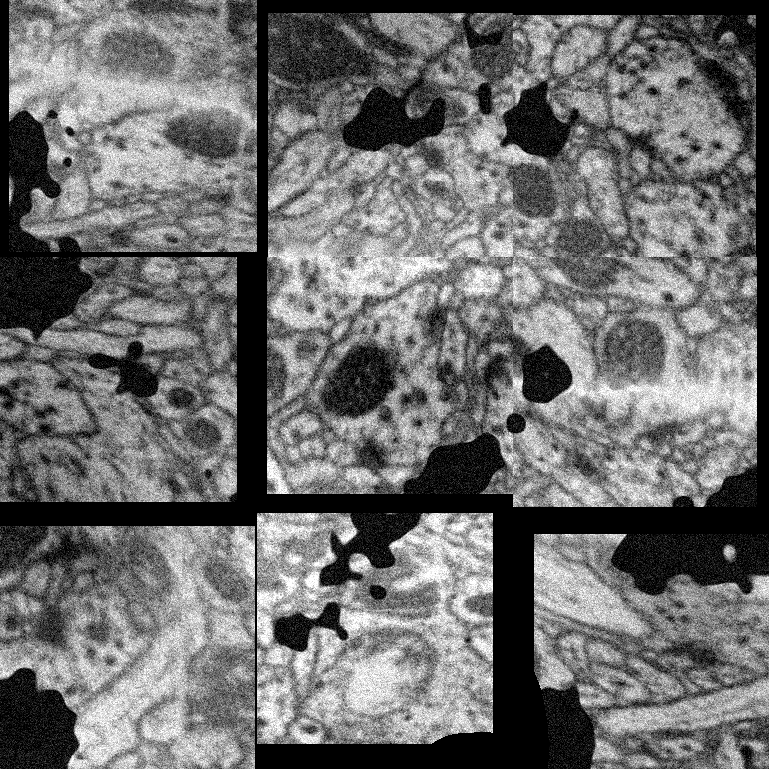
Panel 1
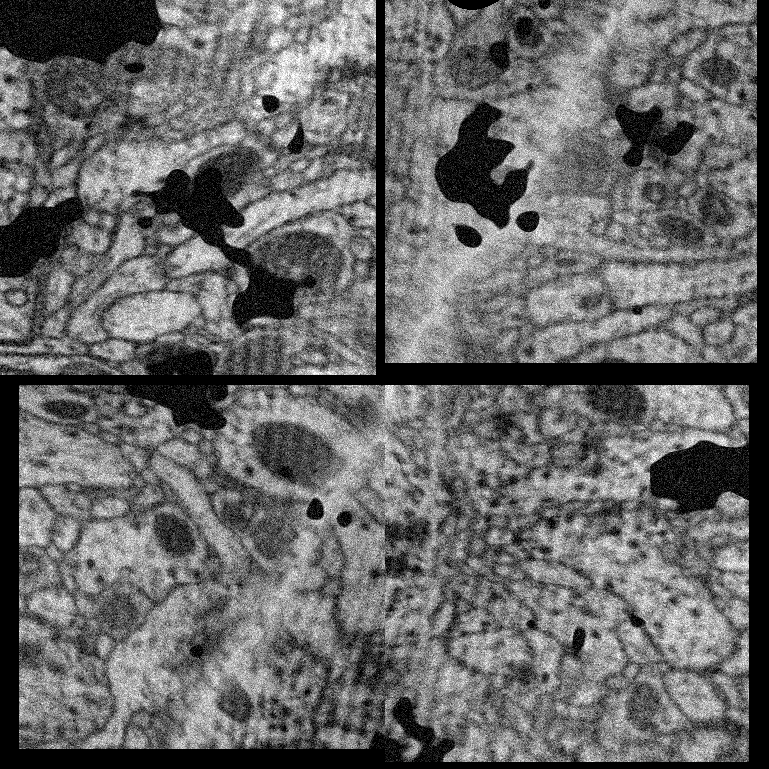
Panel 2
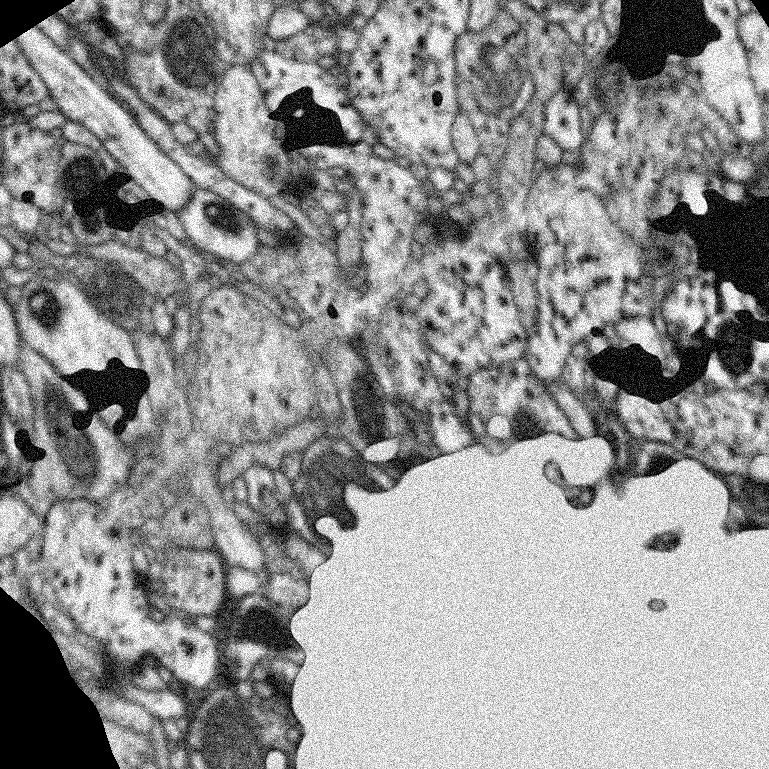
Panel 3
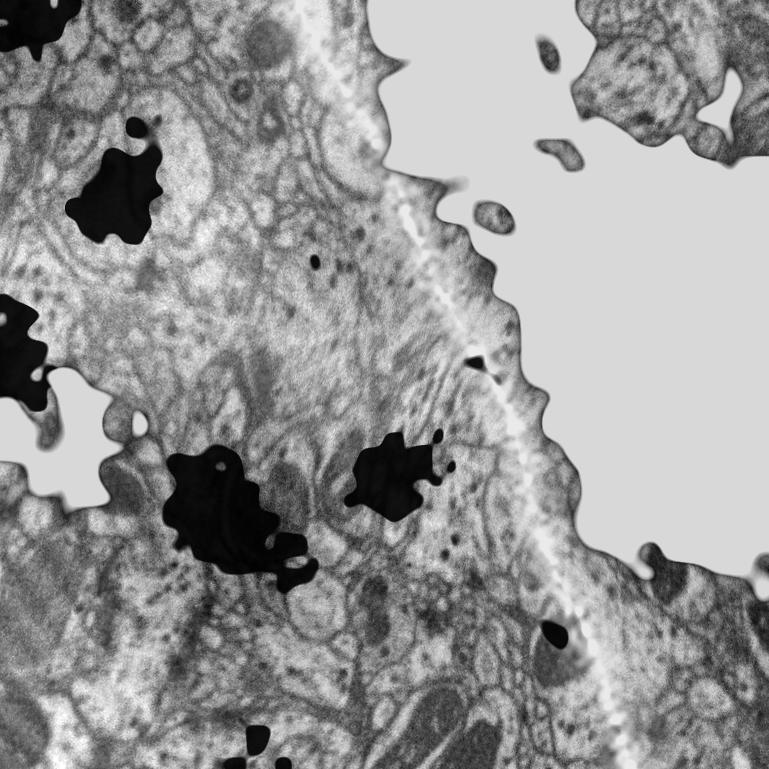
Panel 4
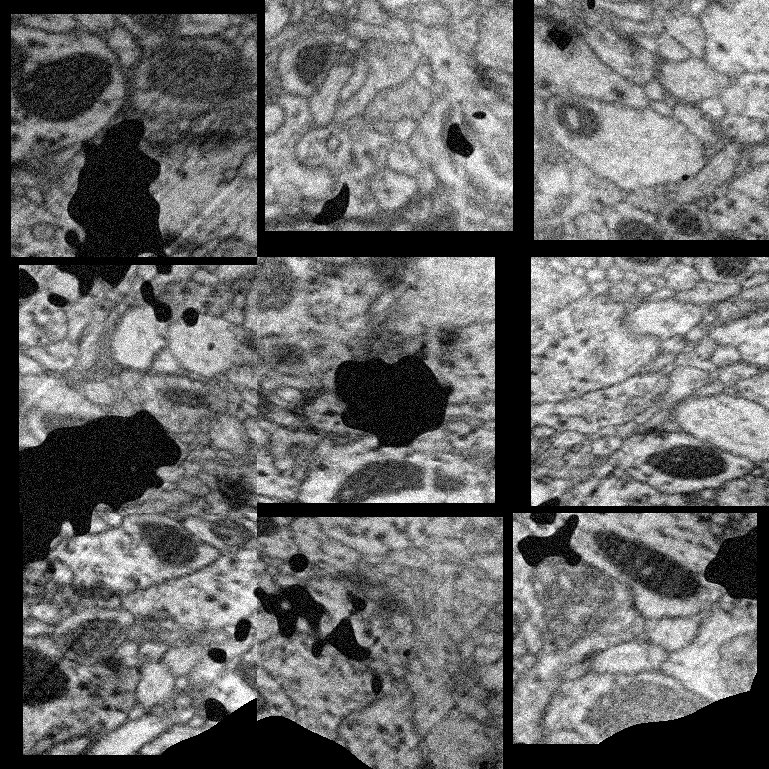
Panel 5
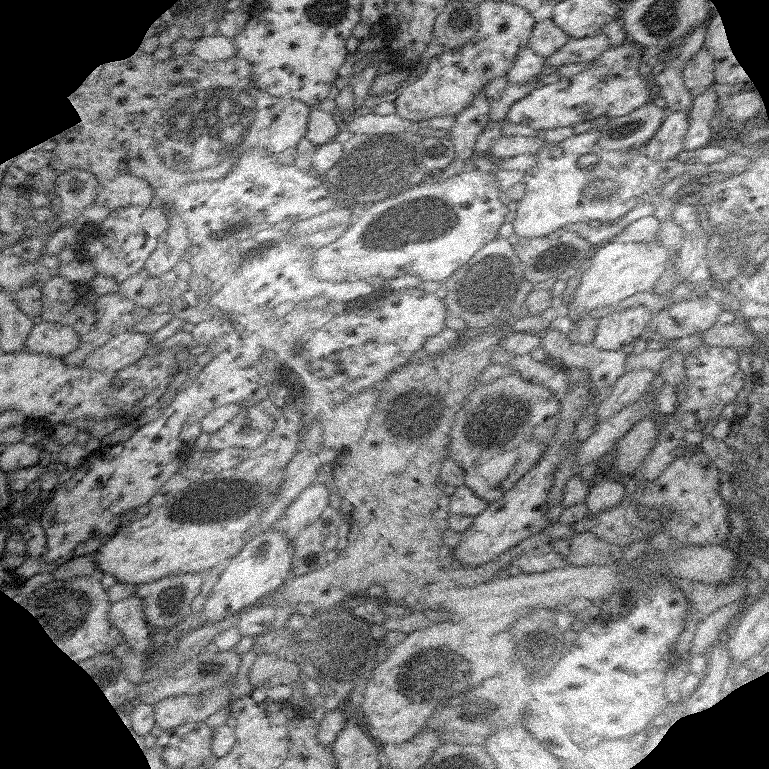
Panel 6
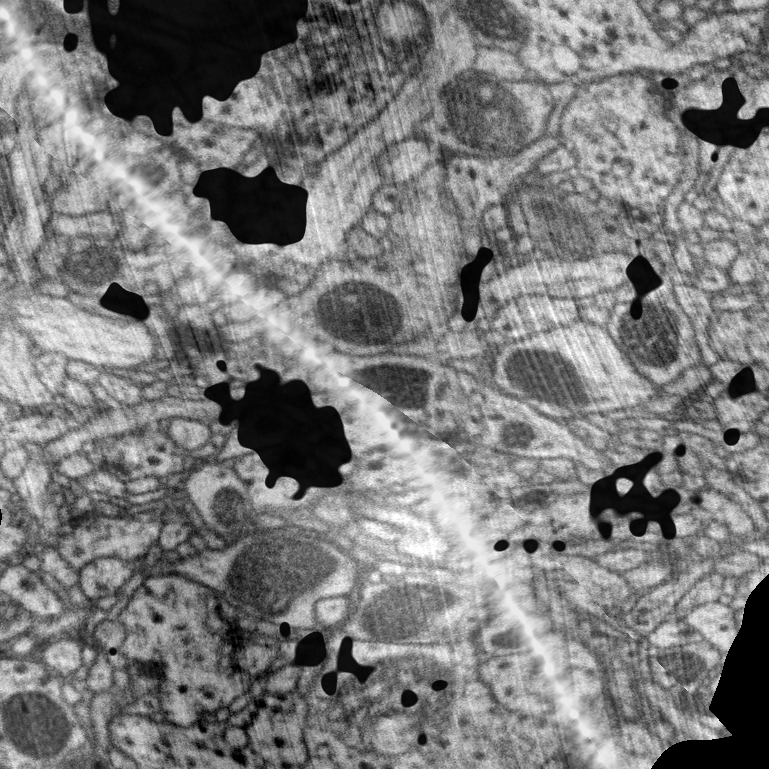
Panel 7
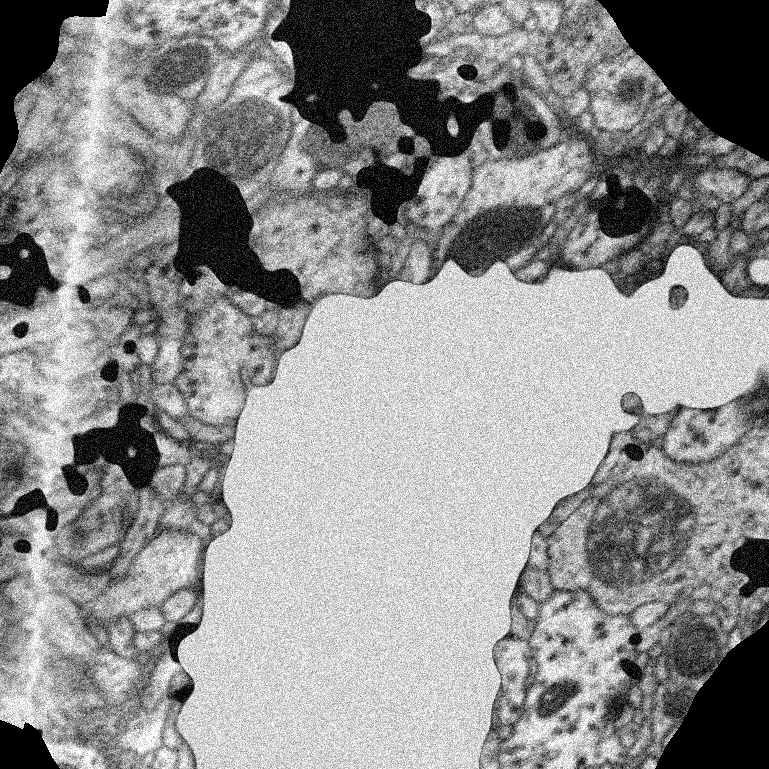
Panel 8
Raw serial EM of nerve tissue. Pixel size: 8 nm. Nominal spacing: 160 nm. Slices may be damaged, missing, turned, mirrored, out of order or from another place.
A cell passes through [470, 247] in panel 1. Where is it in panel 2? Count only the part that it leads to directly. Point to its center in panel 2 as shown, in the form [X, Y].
[137, 275]

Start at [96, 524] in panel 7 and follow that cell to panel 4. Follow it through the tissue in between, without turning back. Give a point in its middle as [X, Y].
[484, 764]

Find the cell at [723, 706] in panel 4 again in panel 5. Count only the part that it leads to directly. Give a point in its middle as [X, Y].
[157, 683]

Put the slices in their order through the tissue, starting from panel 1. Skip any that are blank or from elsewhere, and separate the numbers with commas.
1, 7, 8, 6, 2, 3, 4, 5

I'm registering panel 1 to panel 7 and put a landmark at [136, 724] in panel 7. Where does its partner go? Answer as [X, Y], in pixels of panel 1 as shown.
[632, 190]

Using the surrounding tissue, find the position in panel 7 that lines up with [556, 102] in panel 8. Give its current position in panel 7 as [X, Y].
[701, 348]

